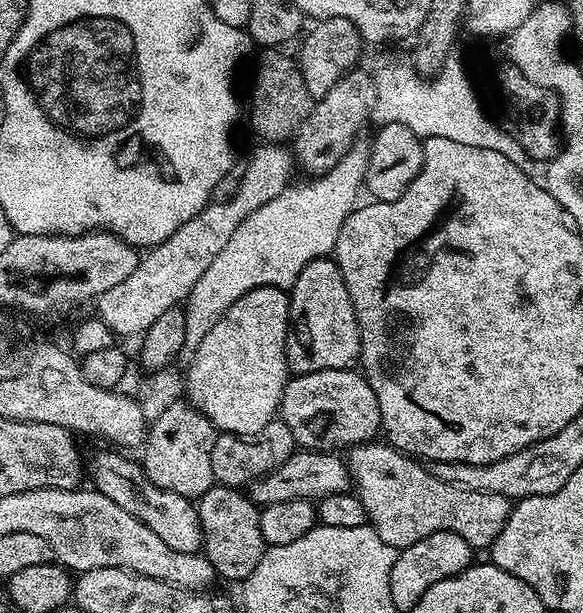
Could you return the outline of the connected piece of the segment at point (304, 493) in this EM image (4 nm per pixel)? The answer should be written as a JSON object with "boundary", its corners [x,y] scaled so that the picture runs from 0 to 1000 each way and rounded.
{"boundary":[[[516,731],[492,750],[485,750],[479,763],[429,786],[424,804],[432,819],[446,829],[465,822],[485,822],[485,816],[506,816],[508,812],[542,816],[563,806],[597,806],[605,791],[599,755],[583,739]]]}

